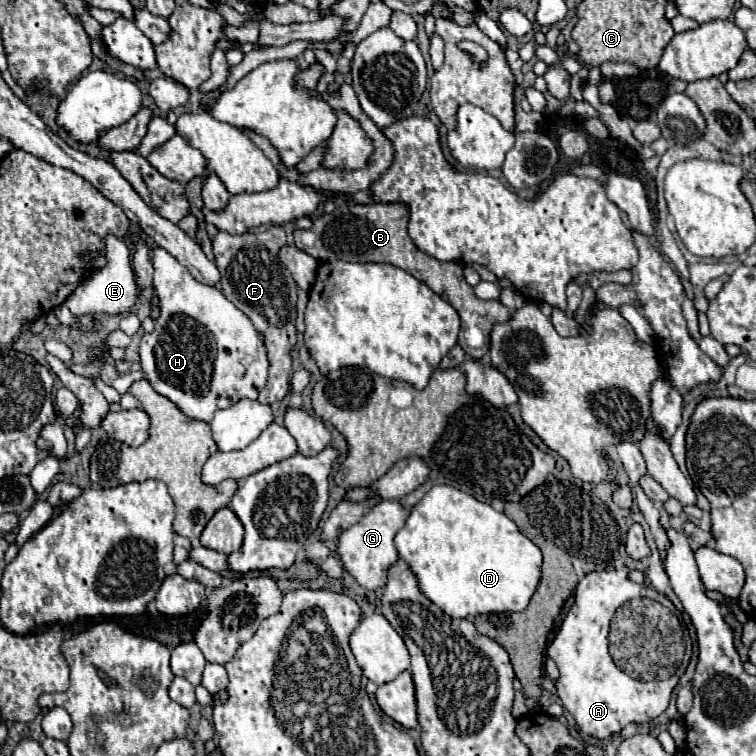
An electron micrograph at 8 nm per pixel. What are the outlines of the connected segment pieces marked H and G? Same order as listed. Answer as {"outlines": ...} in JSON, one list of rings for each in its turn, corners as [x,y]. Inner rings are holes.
{"outlines":[[[[155,248],[153,286],[159,296],[161,316],[155,330],[139,342],[141,368],[155,392],[169,398],[191,420],[211,422],[213,412],[229,408],[241,398],[257,400],[267,382],[267,350],[251,324],[219,288],[197,282],[167,250]]],[[[381,500],[377,502],[357,524],[347,528],[343,536],[339,536],[339,548],[337,556],[343,562],[345,570],[367,590],[379,590],[387,582],[387,570],[391,564],[399,560],[399,554],[395,550],[393,538],[397,530],[405,524],[409,516],[409,510],[397,502],[397,500]]]]}

